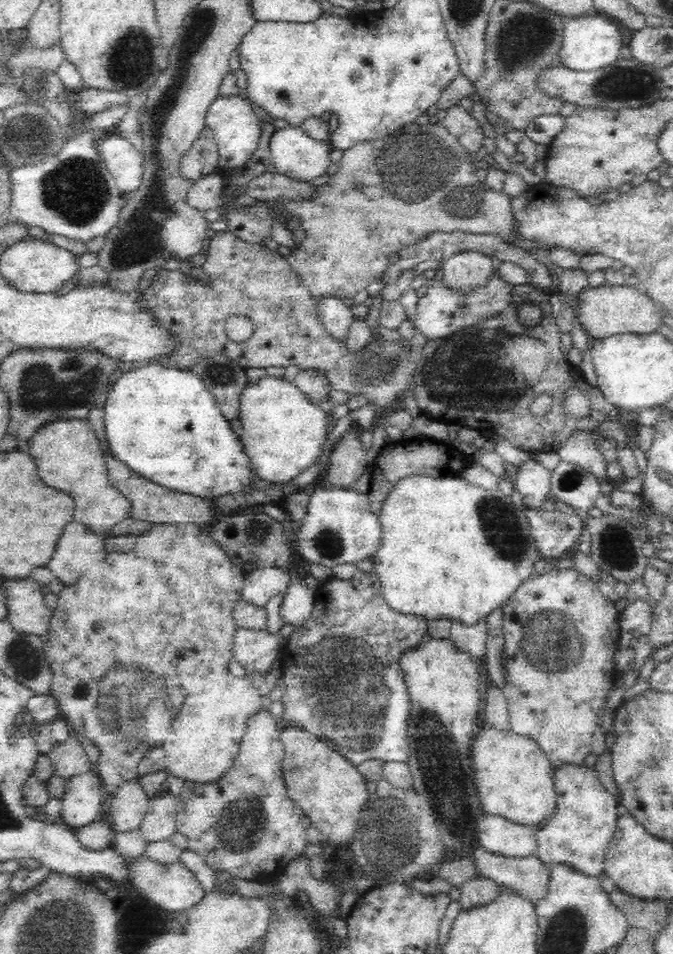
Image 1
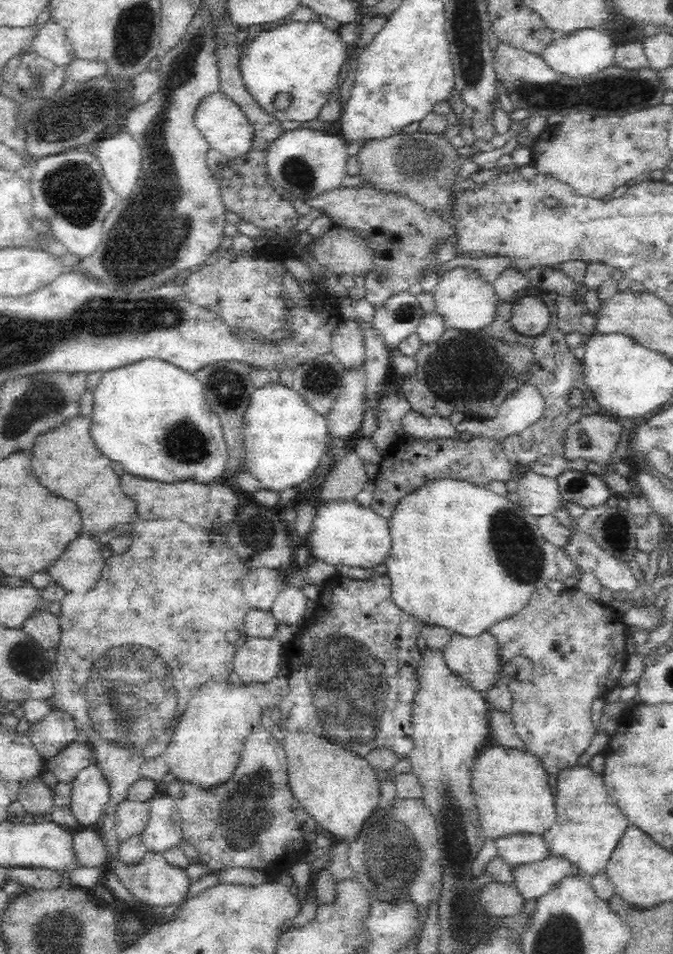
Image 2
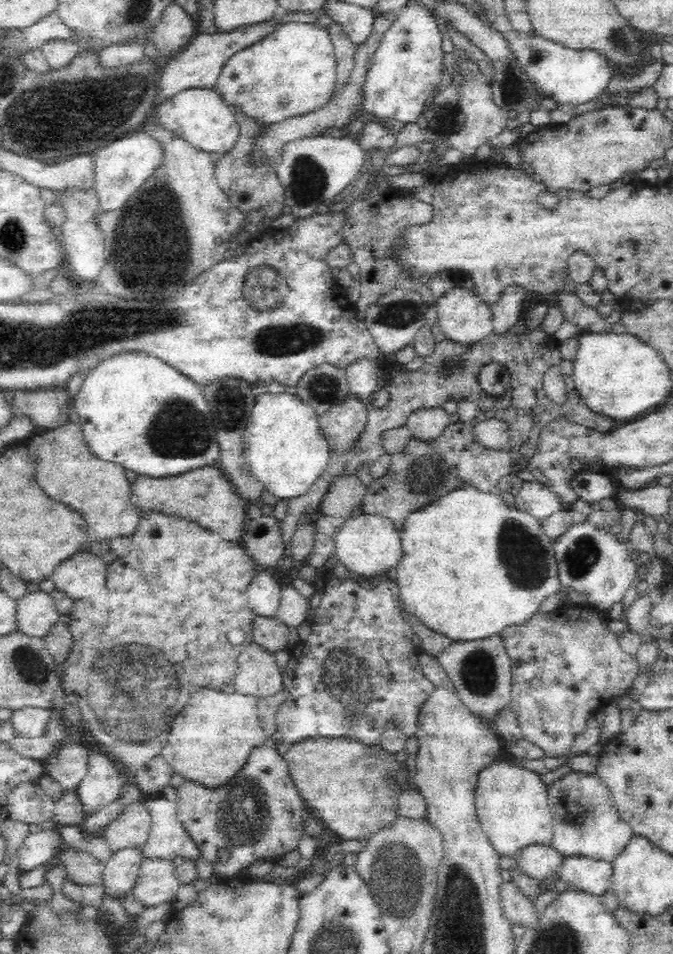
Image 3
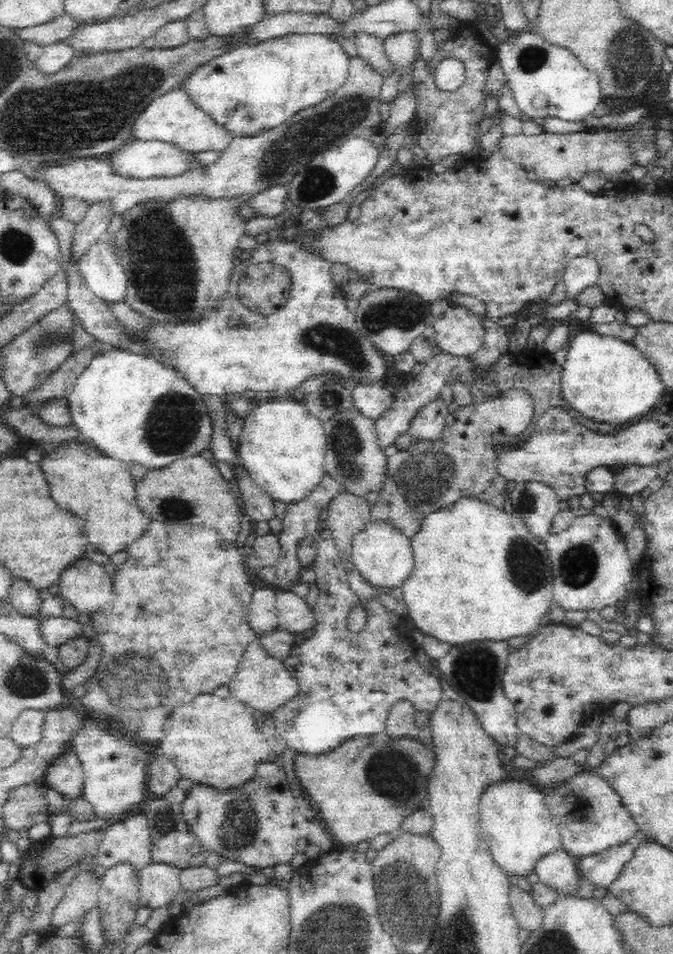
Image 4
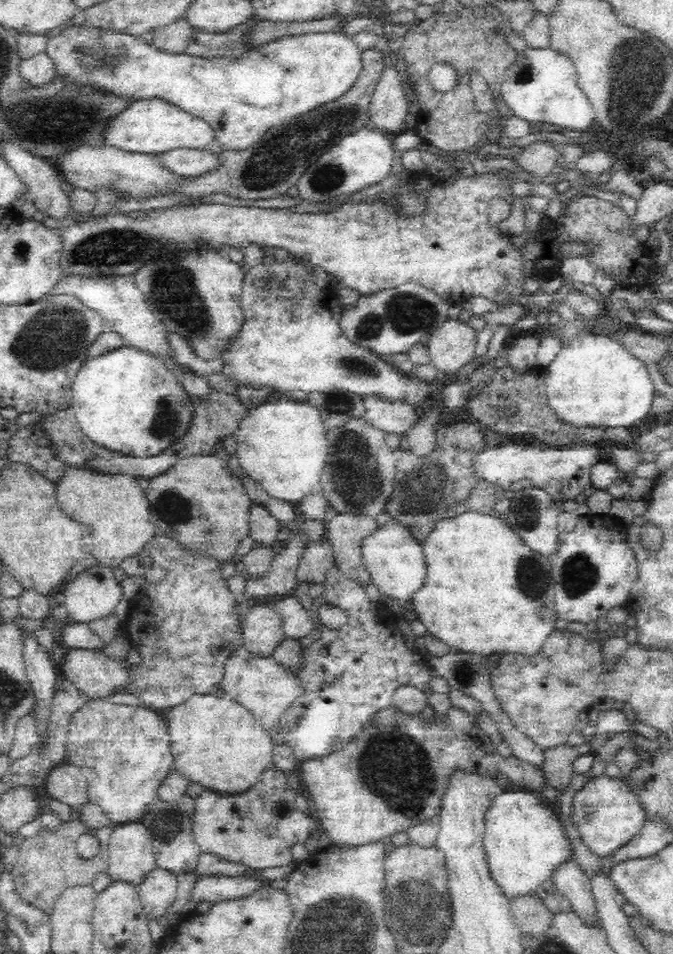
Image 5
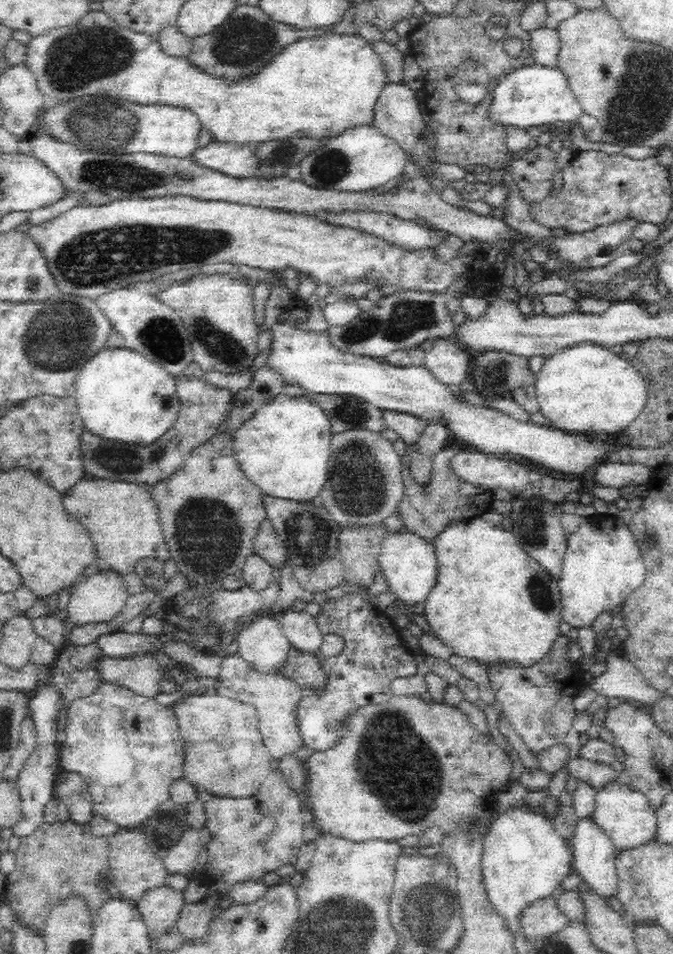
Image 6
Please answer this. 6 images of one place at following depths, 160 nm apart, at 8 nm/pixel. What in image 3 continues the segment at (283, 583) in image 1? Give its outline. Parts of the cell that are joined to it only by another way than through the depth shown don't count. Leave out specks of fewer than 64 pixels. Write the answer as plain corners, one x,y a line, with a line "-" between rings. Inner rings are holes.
260,571
247,591
247,606
255,618
274,618
279,608
281,588
270,573

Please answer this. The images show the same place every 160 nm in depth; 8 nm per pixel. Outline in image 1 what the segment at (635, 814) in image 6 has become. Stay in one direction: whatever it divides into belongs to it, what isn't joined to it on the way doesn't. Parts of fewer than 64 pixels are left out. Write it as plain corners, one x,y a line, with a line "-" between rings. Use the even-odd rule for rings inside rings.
561,764
553,771
557,806
553,814
537,829
538,850
536,854
550,864
562,864
574,871
597,877
604,873
604,860
607,858
608,845
616,832
621,809
612,792
598,781
593,767
584,764

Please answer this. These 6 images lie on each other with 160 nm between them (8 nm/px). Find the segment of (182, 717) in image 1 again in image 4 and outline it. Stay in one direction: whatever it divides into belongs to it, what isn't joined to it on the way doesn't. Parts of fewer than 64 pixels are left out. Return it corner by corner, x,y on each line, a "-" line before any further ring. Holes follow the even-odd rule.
202,693
190,703
174,707
167,724
164,724
164,736
159,738
155,750
158,757
165,756
178,766
184,778
221,791
239,787
254,778
256,766
268,762
271,754
268,742
254,726
254,718
250,714
254,709
230,698

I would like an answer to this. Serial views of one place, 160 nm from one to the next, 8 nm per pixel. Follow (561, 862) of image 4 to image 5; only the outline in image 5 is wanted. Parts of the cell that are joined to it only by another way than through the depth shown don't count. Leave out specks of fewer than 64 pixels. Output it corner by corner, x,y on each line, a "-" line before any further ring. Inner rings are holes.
574,859
556,870
553,881
558,890
571,900
573,911
580,917
584,926
603,929
588,874

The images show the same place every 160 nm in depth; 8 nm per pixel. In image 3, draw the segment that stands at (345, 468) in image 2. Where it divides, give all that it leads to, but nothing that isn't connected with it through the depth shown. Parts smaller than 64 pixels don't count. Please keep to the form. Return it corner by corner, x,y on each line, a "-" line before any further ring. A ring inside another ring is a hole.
344,478
334,483
323,496
320,512
326,517
340,517
344,520
356,517
354,510
363,504
367,487
358,479

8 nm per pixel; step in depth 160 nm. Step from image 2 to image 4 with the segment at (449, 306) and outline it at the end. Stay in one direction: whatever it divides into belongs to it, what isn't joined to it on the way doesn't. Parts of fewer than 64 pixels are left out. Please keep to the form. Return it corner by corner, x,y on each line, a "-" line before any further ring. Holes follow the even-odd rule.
450,306
441,317
436,317
431,326
434,329
433,345
438,346
440,354
452,357
470,357
482,344
487,323
465,307

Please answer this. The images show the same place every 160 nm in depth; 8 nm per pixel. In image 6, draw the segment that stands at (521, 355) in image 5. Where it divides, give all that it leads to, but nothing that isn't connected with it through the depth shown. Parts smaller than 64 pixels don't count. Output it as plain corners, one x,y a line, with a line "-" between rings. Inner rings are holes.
500,349
484,350
470,356
468,370
472,372
472,377
476,384
474,390
488,402
494,402
494,400
501,398
511,398
516,402
516,396
514,396
516,389
529,387
533,384
535,378
535,373
528,369
526,357

